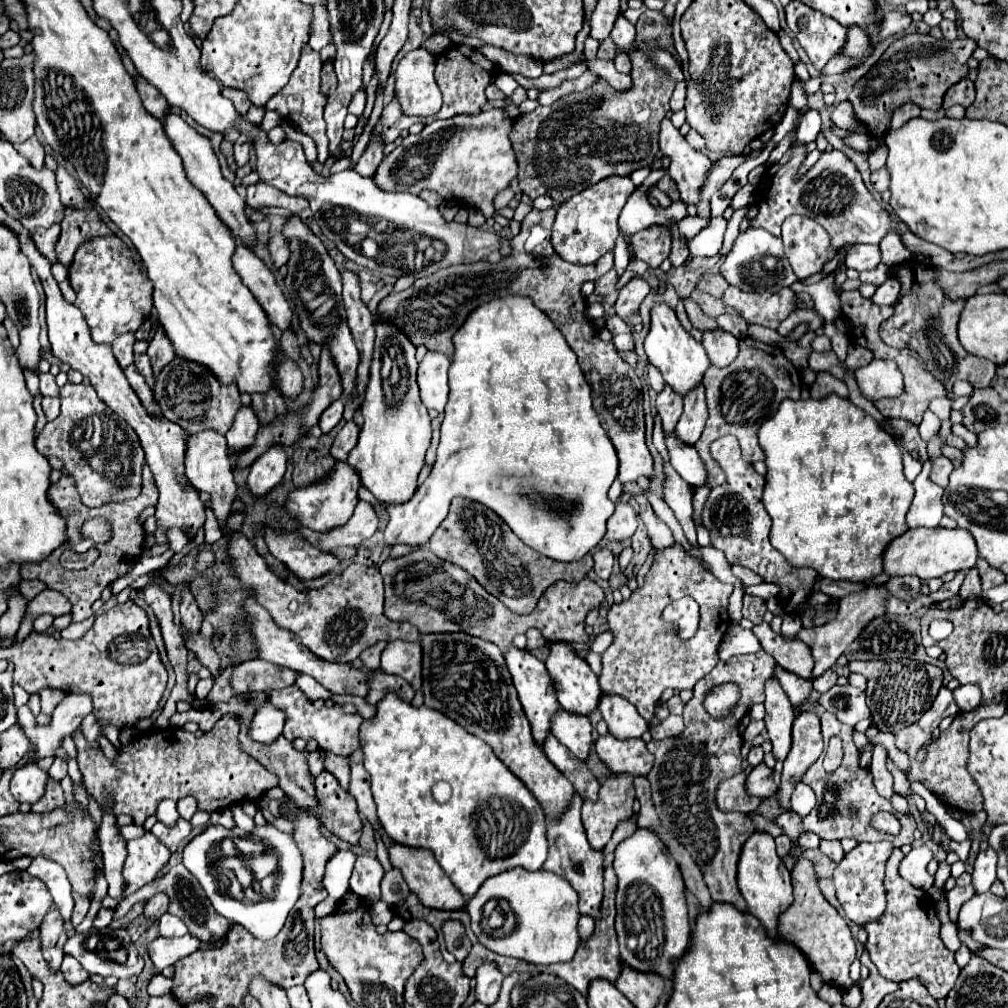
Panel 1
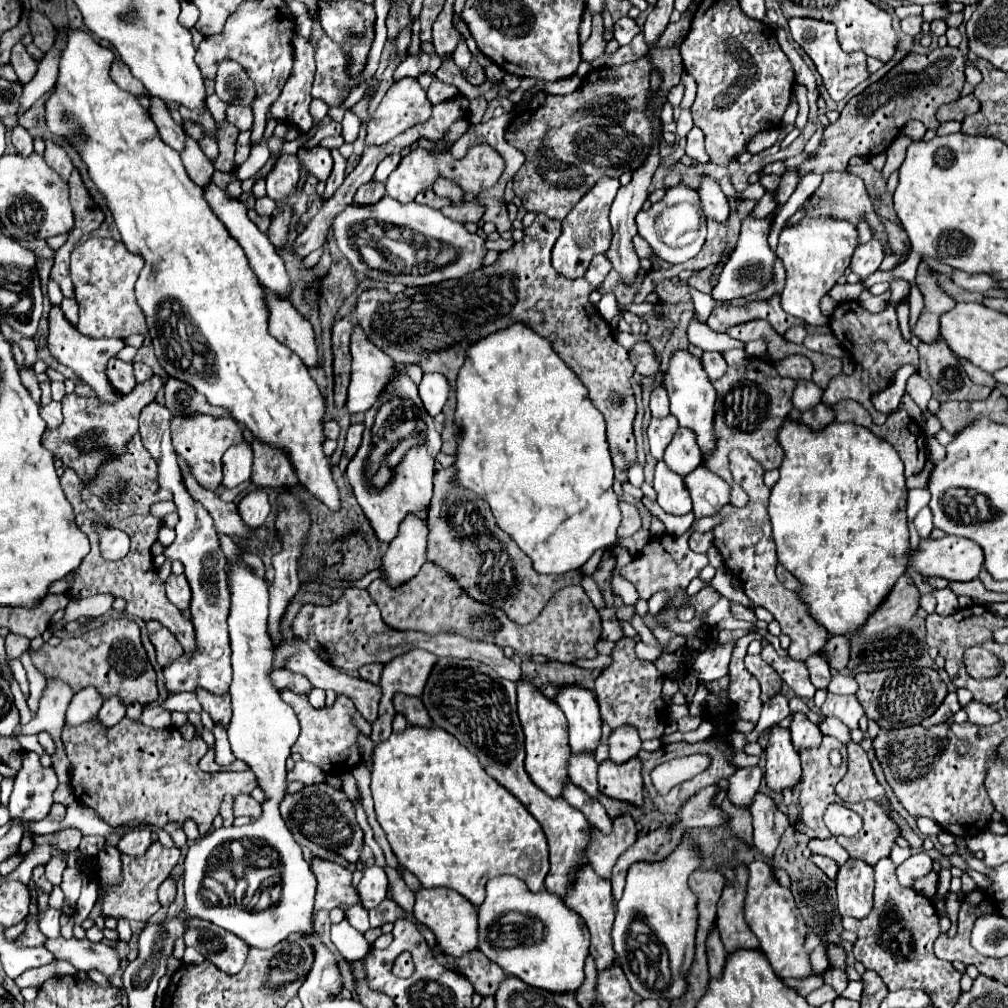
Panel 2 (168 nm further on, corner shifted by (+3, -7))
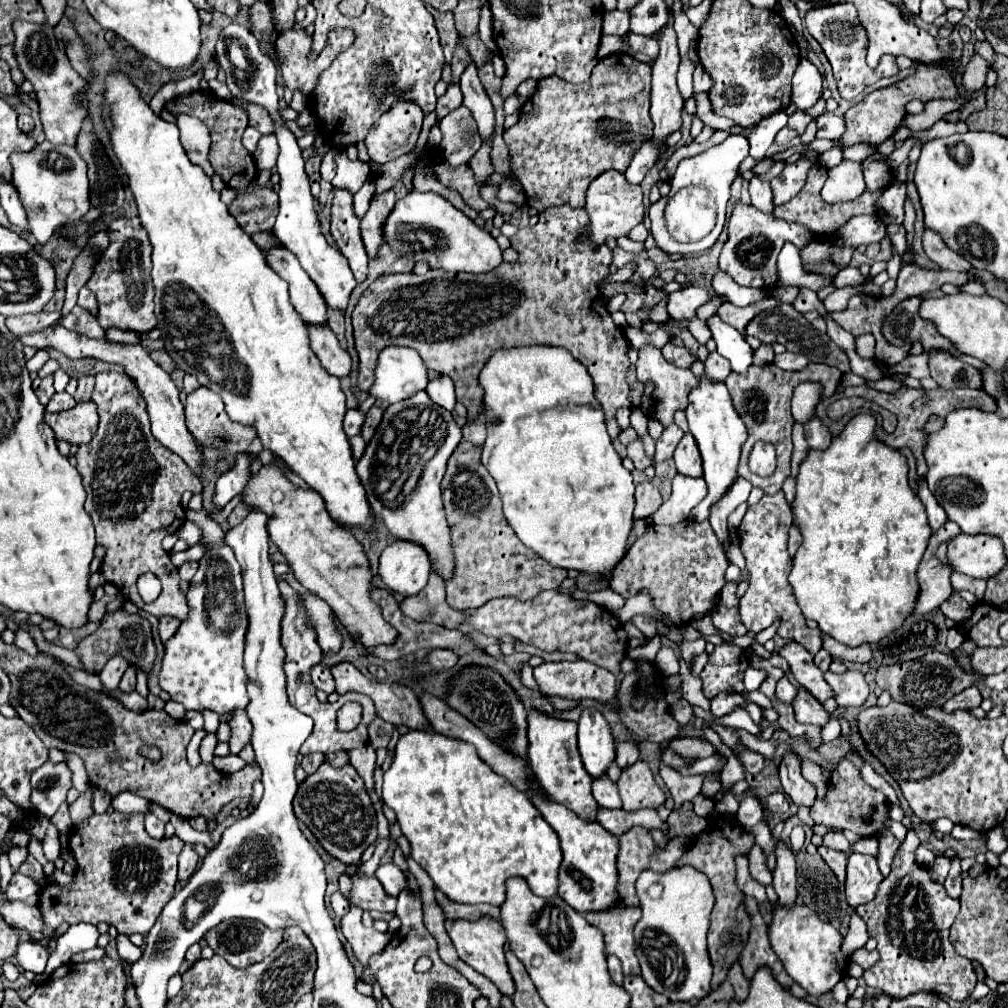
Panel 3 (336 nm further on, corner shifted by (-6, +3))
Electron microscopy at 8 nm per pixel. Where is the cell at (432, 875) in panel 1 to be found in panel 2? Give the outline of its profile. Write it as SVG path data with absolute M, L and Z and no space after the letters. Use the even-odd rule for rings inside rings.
M422 888L416 894L416 898L446 898L444 904L438 906L438 910L434 908L434 912L420 914L420 918L418 918L422 924L426 924L434 932L436 944L440 946L440 950L444 954L462 958L464 954L478 948L478 914L476 914L476 908L466 898L462 898L458 892L452 892L448 888L434 888L434 890Z

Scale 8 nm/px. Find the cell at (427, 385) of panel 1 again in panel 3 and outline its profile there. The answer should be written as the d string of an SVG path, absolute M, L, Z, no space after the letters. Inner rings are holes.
M441 374L441 376L433 378L433 380L427 384L427 394L429 394L429 398L431 398L435 404L439 404L439 406L443 406L445 410L453 412L453 406L455 406L455 388L453 388L453 382L451 382L449 376Z

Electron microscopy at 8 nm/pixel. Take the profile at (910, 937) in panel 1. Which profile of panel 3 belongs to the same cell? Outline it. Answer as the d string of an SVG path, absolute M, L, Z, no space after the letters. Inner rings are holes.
M909 830L905 842L895 854L889 876L877 890L875 900L855 908L867 924L869 938L877 940L877 952L881 954L879 964L869 968L863 980L867 986L883 990L893 998L903 998L917 990L931 990L949 1000L963 1002L971 996L977 978L971 960L959 956L949 942L949 928L959 912L959 900L949 898L945 888L933 882L925 868L915 864L913 852L919 844L917 834Z

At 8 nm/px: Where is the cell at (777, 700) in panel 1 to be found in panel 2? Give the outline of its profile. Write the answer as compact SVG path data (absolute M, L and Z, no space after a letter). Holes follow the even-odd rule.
M774 728L770 732L764 778L768 788L778 794L782 794L786 788L794 790L798 786L798 778L802 778L800 756L792 746L790 732L784 728Z

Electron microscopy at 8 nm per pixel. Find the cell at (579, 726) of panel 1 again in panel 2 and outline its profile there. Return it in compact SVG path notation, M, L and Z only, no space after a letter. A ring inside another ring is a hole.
M572 754L568 760L568 774L570 782L574 782L578 788L582 788L590 798L598 800L600 790L598 790L598 764L594 760L594 754Z

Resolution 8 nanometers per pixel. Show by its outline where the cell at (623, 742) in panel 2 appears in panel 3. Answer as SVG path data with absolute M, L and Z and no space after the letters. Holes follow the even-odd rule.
M631 740L631 742L619 742L617 744L617 764L619 768L625 768L629 764L633 764L635 760L639 760L639 742Z

